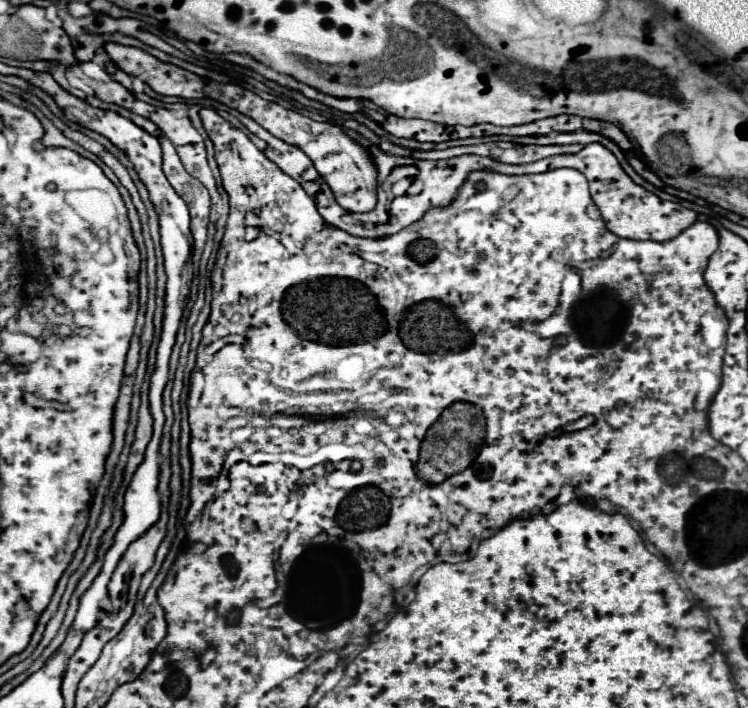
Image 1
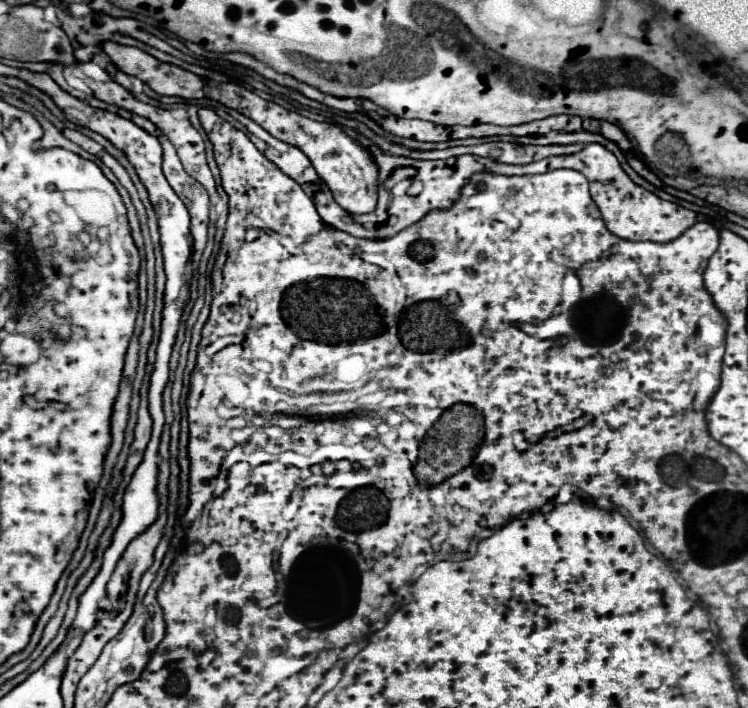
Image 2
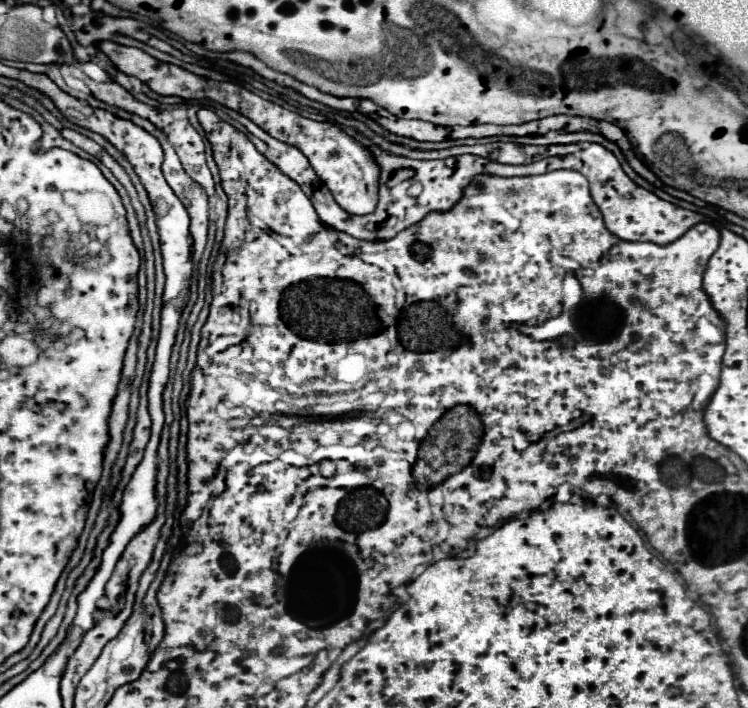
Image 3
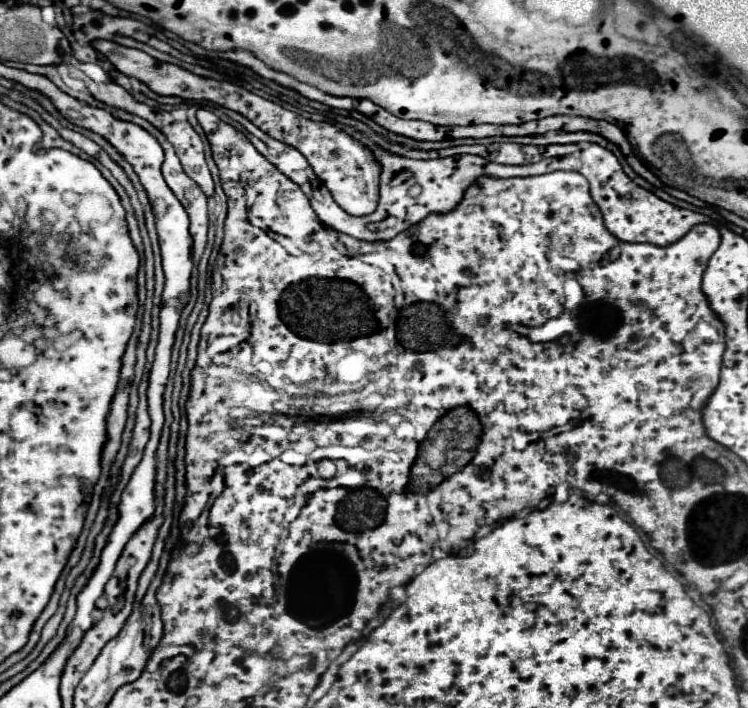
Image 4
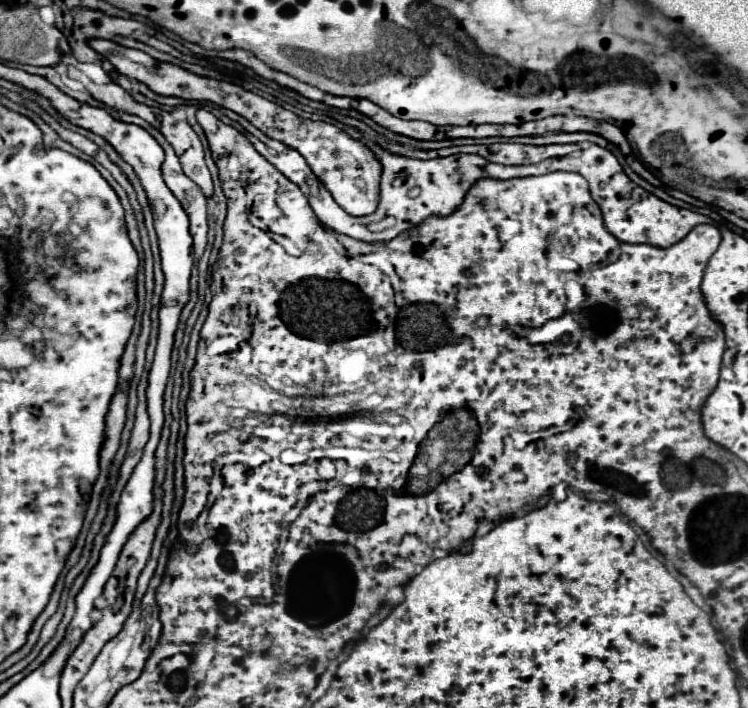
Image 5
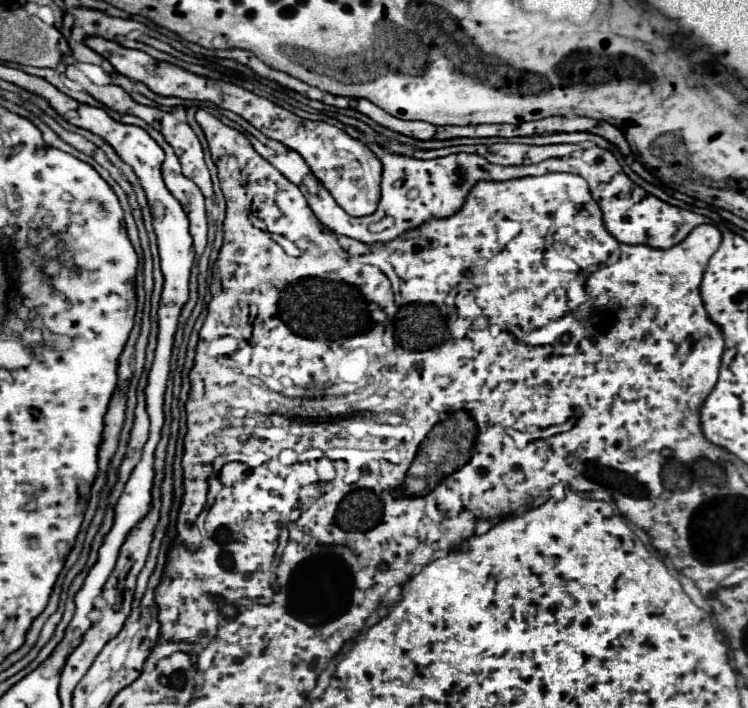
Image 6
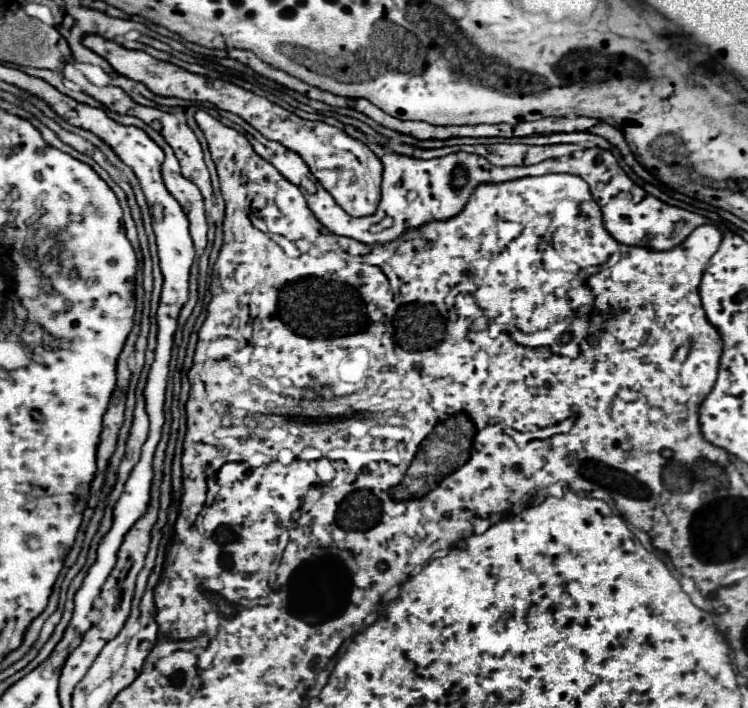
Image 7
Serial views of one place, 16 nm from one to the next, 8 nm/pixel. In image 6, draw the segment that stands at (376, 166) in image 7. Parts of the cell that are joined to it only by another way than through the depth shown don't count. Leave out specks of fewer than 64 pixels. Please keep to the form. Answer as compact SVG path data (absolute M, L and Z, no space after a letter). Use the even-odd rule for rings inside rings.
M88 38L86 44L94 52L98 52L106 60L110 60L110 64L120 74L146 84L154 94L176 96L176 98L184 98L184 100L212 102L220 108L240 114L252 126L256 126L264 136L278 140L284 146L300 152L300 156L310 166L312 174L324 184L324 188L334 196L336 204L342 206L348 214L372 214L376 210L378 200L380 200L382 164L366 144L350 138L344 130L330 126L326 122L312 122L312 120L298 118L296 114L272 104L266 98L260 98L236 84L222 82L222 80L210 80L210 78L192 74L188 70L182 70L180 66L174 66L168 62L158 62L142 50L130 50L112 40L104 40L104 38Z

